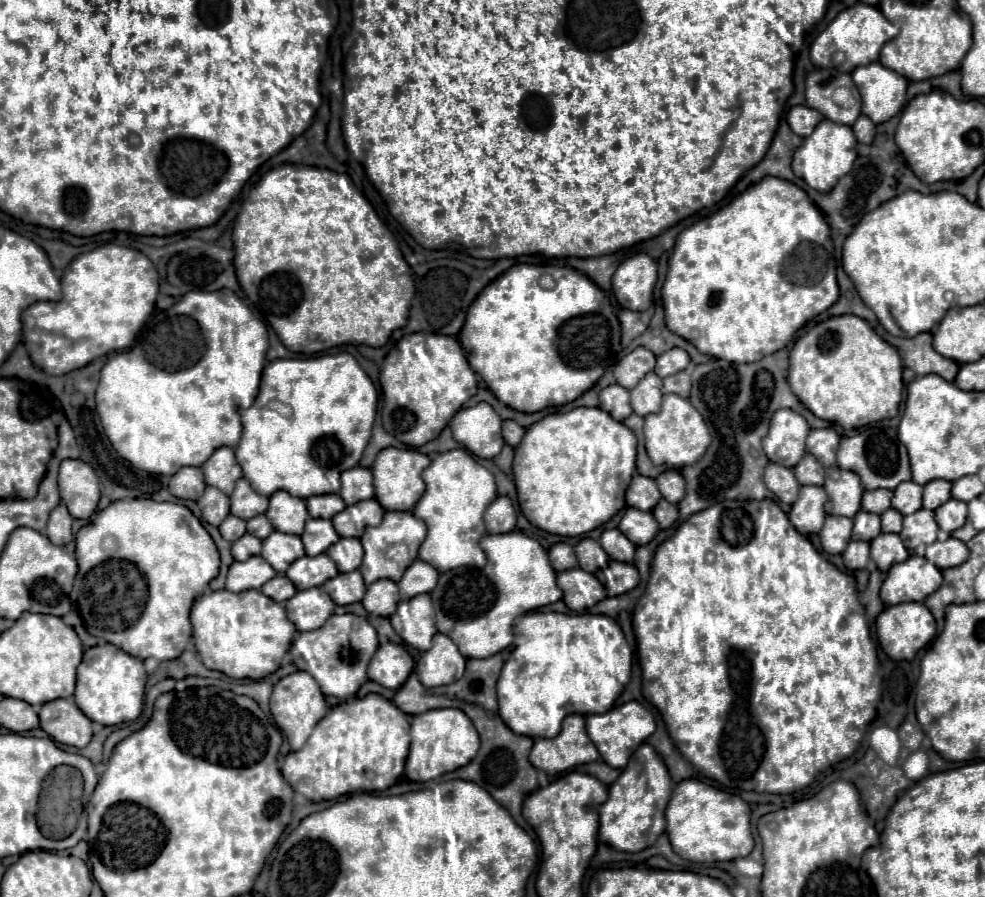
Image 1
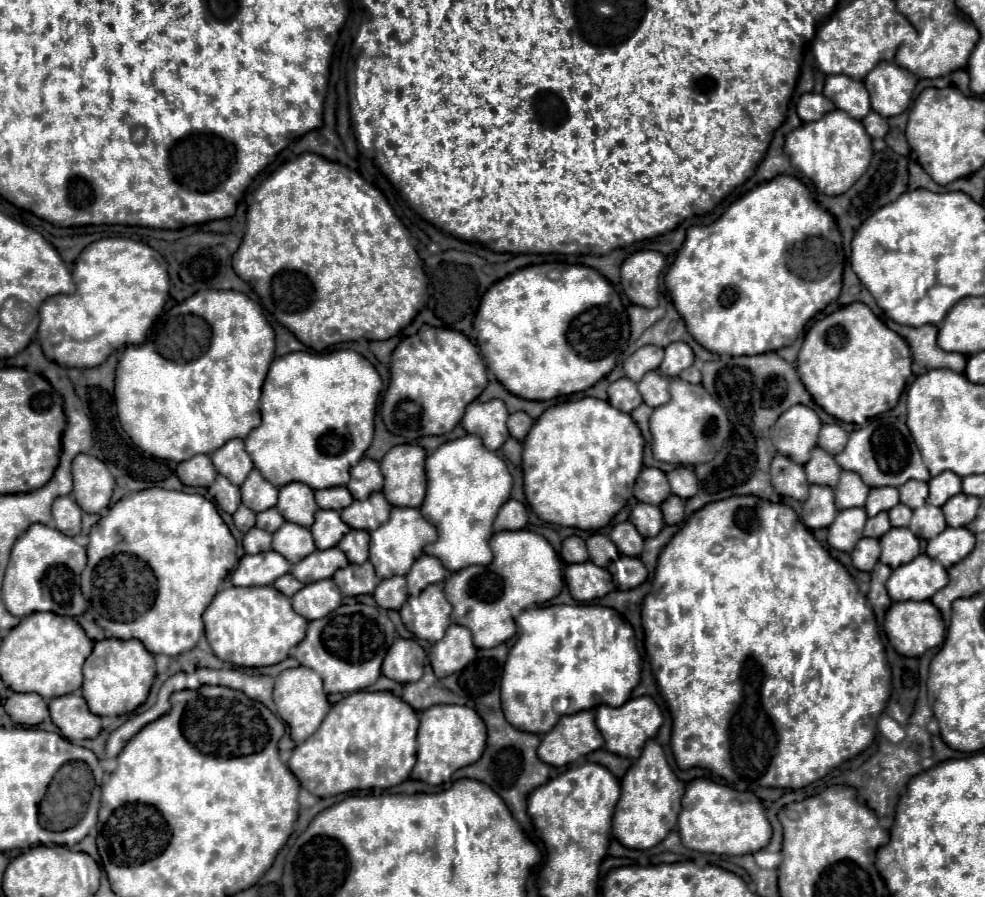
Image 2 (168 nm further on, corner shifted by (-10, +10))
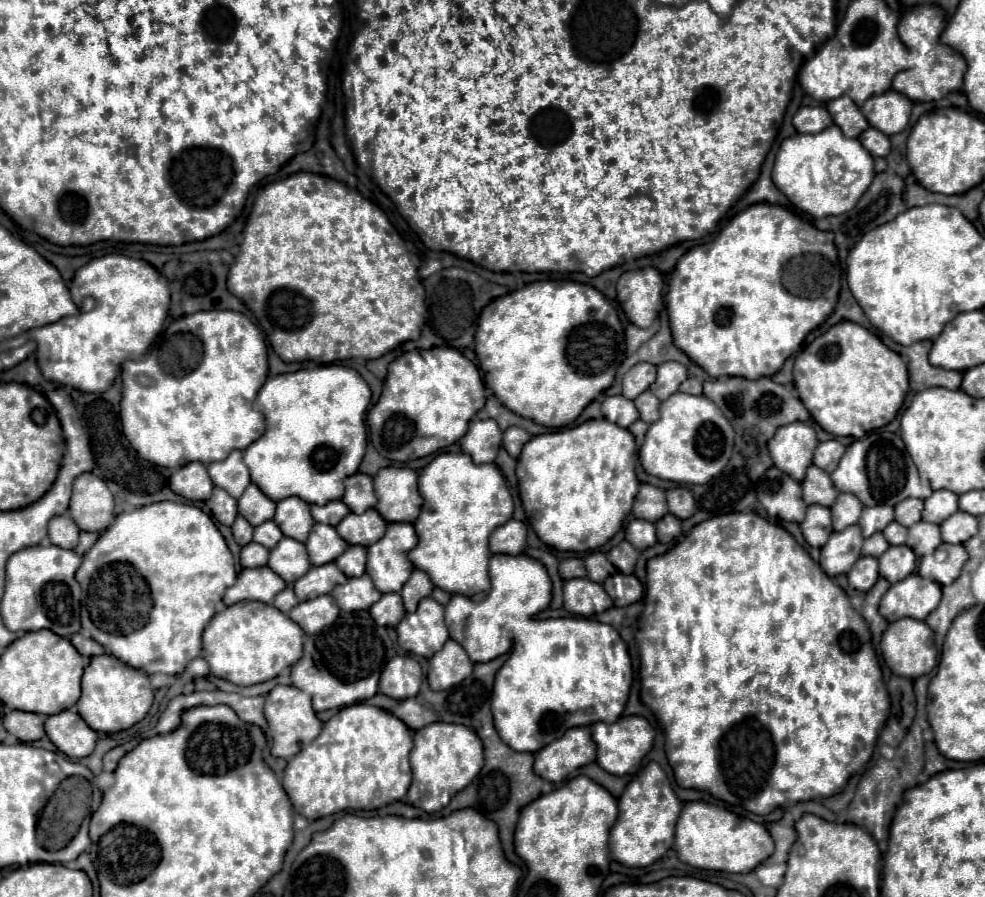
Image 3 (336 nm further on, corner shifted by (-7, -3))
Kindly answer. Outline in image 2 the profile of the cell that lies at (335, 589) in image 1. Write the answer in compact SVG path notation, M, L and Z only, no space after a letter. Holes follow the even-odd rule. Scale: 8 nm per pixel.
M348 564L344 570L336 570L332 580L340 586L344 596L360 596L360 594L372 594L378 586L380 578L376 578L372 564Z

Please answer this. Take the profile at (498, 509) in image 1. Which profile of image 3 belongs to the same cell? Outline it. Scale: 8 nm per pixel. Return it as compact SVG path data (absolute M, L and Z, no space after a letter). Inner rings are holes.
M507 521L489 539L489 549L491 553L503 553L503 555L519 555L525 549L525 537L527 537L527 527L521 521Z

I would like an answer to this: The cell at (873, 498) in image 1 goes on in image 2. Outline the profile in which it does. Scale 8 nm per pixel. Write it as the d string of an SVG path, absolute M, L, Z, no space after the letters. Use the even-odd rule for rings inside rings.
M882 486L882 488L870 488L868 500L866 500L866 512L868 516L876 516L882 510L890 510L900 502L898 488L894 486Z

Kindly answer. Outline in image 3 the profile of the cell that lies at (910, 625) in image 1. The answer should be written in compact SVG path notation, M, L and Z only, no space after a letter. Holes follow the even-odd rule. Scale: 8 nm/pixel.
M899 619L887 627L887 631L881 637L881 655L887 667L893 671L893 675L907 677L907 679L917 679L921 675L931 673L931 669L937 665L937 649L933 641L933 631L925 621L917 619Z

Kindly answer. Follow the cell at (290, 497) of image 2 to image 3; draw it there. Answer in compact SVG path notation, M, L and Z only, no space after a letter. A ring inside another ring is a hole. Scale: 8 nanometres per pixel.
M289 497L289 499L279 501L273 521L283 531L283 535L297 539L301 543L305 543L313 523L315 523L311 517L309 505L297 497Z

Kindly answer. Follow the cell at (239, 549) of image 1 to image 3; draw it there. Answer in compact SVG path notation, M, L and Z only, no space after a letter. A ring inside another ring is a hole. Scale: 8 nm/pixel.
M249 543L241 549L241 565L243 567L263 567L267 565L269 551L259 543Z

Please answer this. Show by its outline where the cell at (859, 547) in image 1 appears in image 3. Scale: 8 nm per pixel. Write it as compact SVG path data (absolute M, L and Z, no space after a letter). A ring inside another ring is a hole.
M861 557L849 571L849 587L857 591L869 591L879 579L879 563L875 557Z

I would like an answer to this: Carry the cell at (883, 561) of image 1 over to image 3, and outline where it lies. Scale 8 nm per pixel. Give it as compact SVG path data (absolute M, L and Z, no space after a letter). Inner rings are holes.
M905 545L889 547L889 551L885 551L885 555L879 557L881 577L885 577L889 583L897 583L905 579L907 575L915 573L915 569L917 569L917 557Z

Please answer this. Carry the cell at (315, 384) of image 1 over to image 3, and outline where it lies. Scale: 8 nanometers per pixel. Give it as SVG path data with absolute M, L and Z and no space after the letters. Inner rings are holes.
M319 365L295 373L283 373L267 379L255 399L255 409L265 415L265 433L243 451L243 463L249 467L251 481L269 499L281 501L285 497L299 497L305 503L325 505L343 497L343 479L357 473L367 447L365 413L371 405L371 389L363 377L345 365Z

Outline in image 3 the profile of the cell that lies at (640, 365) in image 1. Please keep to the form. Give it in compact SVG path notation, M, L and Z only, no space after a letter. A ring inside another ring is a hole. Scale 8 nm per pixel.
M637 363L623 377L623 395L627 399L635 399L641 395L657 377L657 367L651 363Z

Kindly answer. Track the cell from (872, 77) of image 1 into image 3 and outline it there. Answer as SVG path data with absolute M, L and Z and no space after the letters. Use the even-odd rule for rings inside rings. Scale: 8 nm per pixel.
M887 91L883 95L875 95L865 101L861 107L865 119L871 123L871 127L877 127L885 135L901 133L911 117L913 103L903 97L897 91Z

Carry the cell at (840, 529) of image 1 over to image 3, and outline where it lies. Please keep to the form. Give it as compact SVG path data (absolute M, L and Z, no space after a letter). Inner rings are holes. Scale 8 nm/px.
M851 525L845 531L835 531L825 547L821 547L821 567L829 577L849 573L853 563L861 557L863 535L859 525Z

